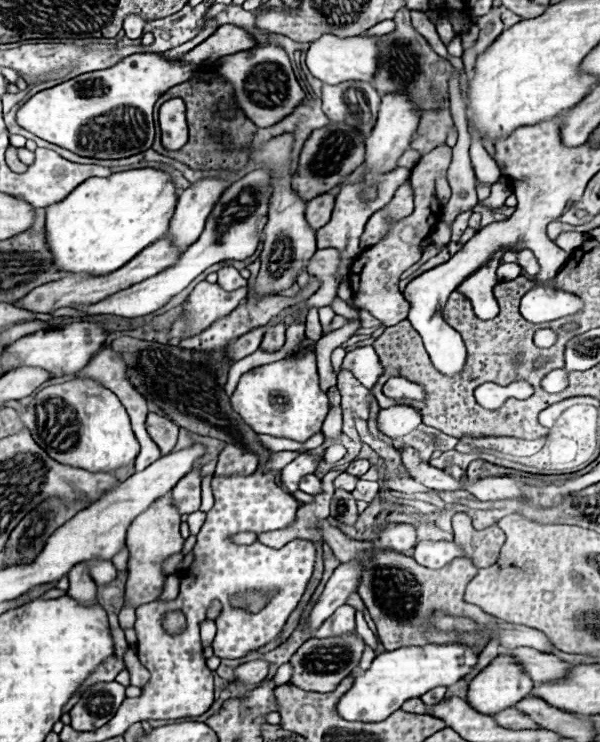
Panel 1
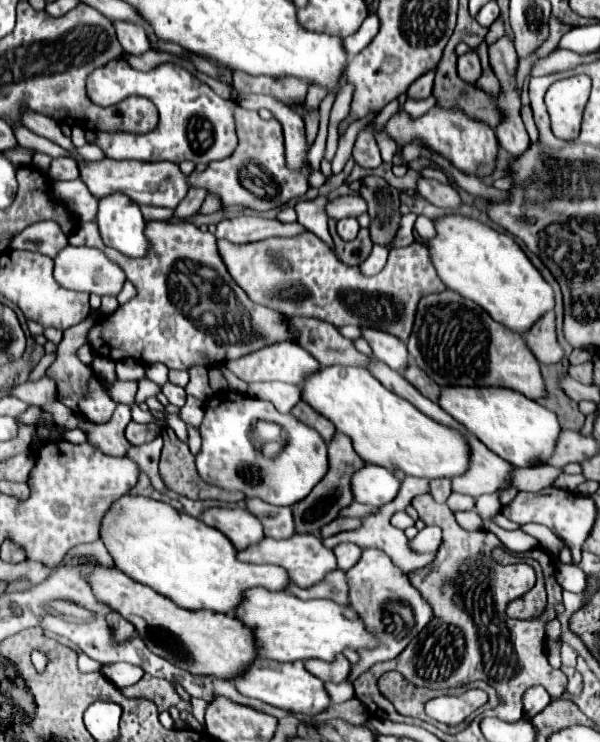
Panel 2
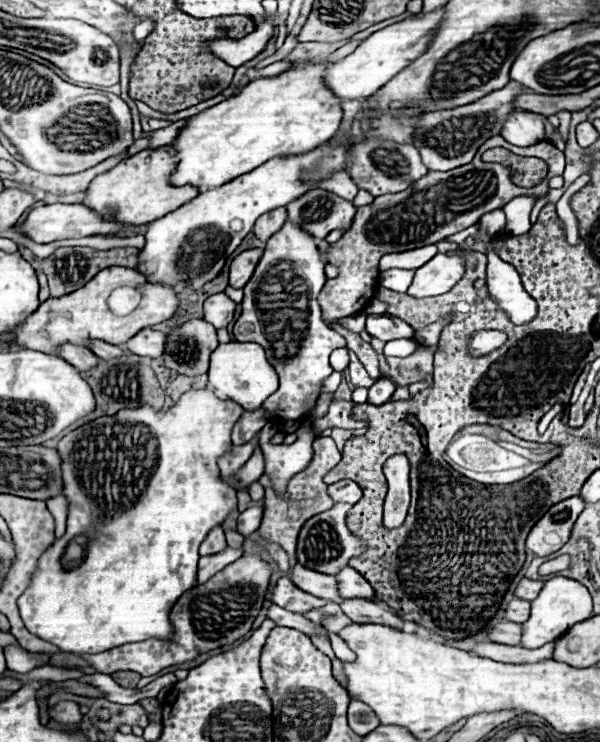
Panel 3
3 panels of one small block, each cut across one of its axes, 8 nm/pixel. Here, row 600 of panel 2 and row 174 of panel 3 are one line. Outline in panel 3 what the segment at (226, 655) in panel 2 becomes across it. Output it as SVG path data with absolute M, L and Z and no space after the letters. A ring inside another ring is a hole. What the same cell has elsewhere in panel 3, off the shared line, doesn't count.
M172 144L160 146L160 148L148 148L142 150L130 158L124 158L116 168L98 174L90 188L86 190L86 200L90 208L96 208L102 216L114 216L116 220L124 224L148 224L158 220L160 216L180 208L188 200L196 198L200 192L196 186L186 184L186 186L174 186L172 184L172 174L178 166L180 158L178 152L174 150Z

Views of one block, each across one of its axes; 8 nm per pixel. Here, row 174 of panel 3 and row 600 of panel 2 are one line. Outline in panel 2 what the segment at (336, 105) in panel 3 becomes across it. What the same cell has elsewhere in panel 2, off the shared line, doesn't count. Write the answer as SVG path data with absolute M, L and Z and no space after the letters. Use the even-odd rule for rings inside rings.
M126 494L116 498L100 520L100 540L110 552L114 564L126 576L190 610L208 608L220 614L232 614L240 604L244 590L254 586L284 590L288 584L284 568L236 560L236 548L222 532L178 512L168 502L158 502L146 496Z

